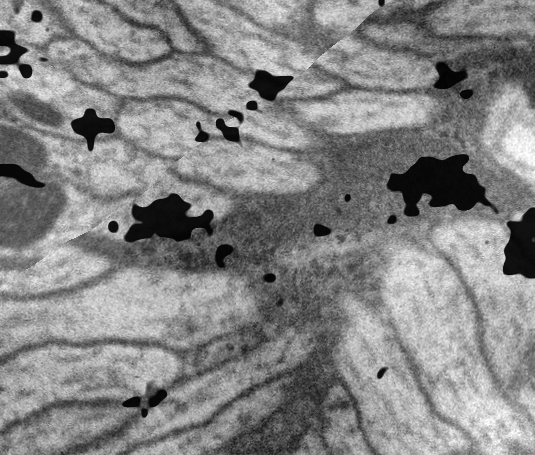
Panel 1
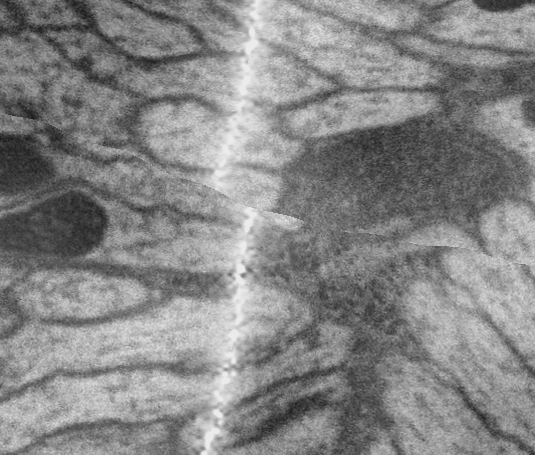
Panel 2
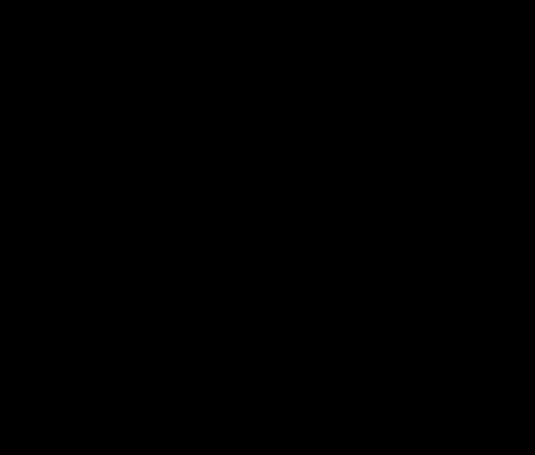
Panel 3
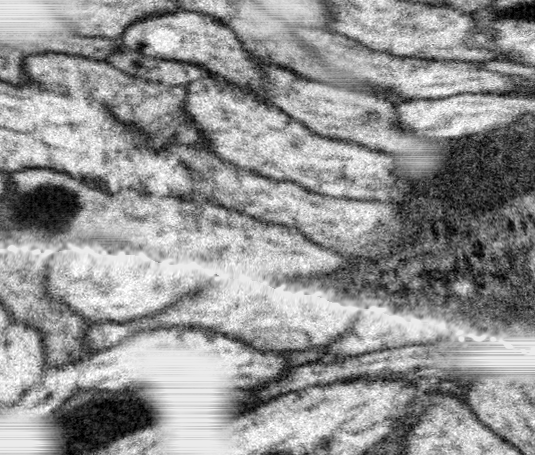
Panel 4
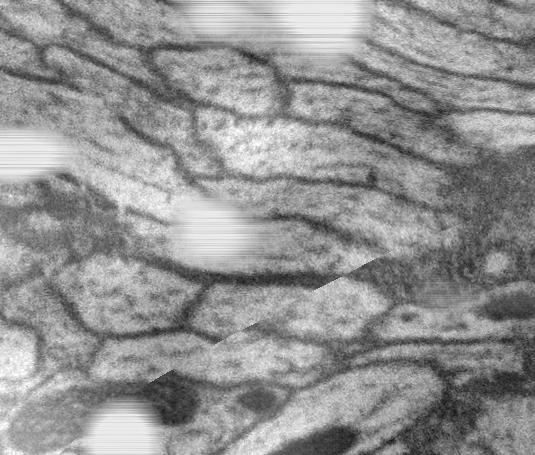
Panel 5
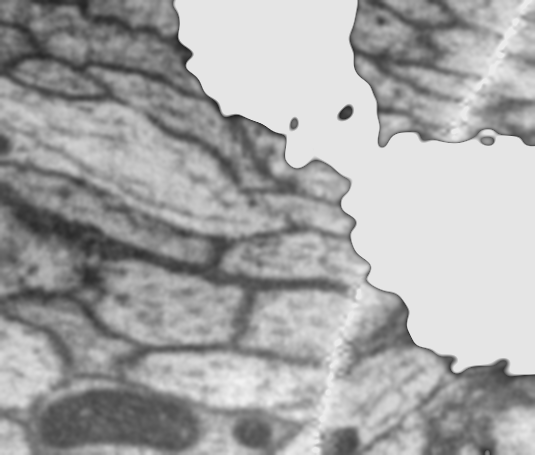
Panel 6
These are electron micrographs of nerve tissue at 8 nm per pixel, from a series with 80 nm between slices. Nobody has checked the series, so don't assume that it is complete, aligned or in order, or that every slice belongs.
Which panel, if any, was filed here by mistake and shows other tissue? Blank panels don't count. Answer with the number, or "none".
none

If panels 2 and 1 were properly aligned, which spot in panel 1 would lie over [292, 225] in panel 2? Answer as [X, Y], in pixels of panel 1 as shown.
[310, 202]

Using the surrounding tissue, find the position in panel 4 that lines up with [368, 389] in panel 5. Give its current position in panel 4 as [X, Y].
[362, 394]

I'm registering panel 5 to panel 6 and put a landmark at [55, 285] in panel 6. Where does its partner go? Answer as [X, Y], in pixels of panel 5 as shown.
[63, 281]

